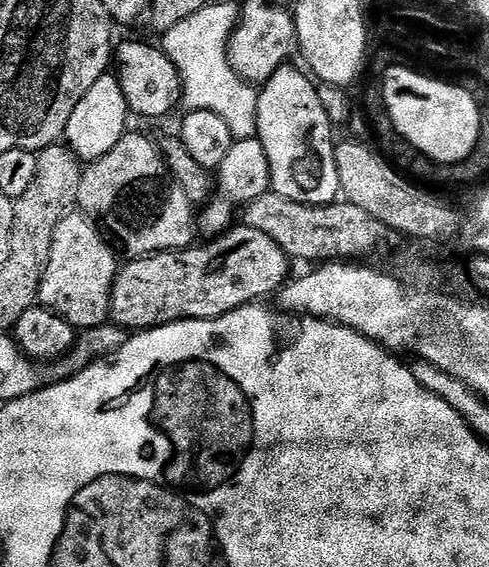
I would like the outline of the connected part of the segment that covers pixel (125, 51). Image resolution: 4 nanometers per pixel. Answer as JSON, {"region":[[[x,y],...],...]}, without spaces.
{"region":[[[127,40],[118,45],[113,56],[114,63],[119,64],[117,75],[119,85],[125,94],[127,107],[139,116],[148,116],[155,120],[158,116],[167,116],[183,99],[183,79],[179,76],[177,66],[167,57],[162,47],[146,44],[143,40]]]}

